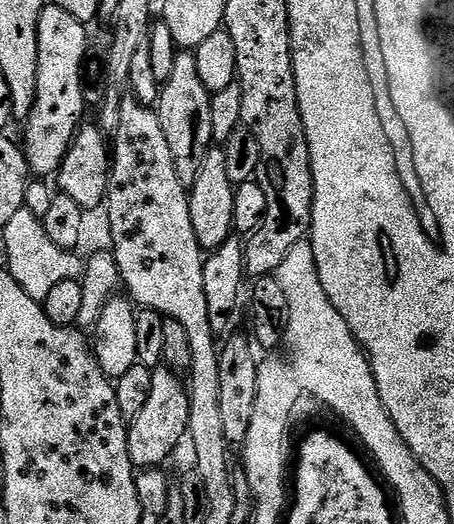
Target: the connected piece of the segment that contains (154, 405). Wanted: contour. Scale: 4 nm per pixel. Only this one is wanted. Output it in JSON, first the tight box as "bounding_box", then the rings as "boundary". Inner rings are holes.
{"bounding_box":[127,365,189,469],"boundary":[[[162,365],[153,372],[151,393],[147,397],[147,405],[143,405],[143,413],[128,424],[129,440],[127,449],[137,469],[157,469],[169,459],[169,454],[186,438],[189,430],[189,392],[182,376],[170,371]]]}

